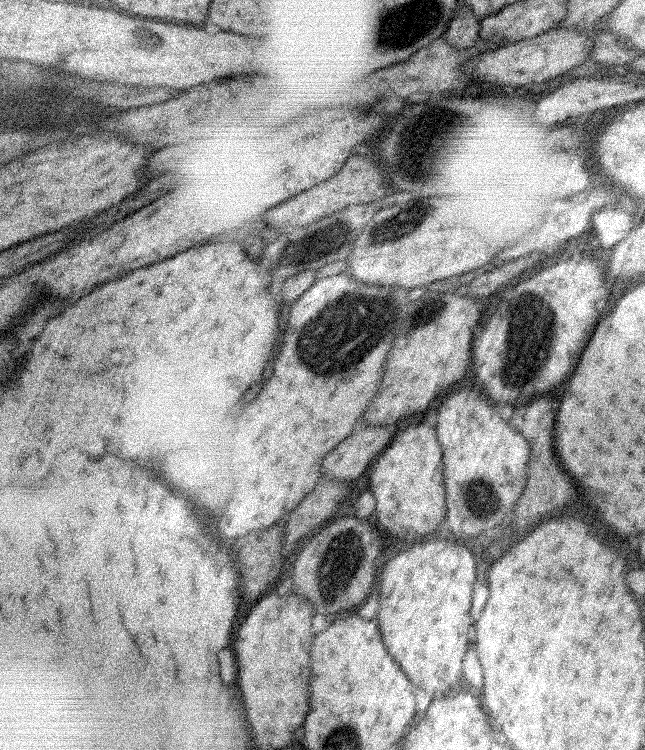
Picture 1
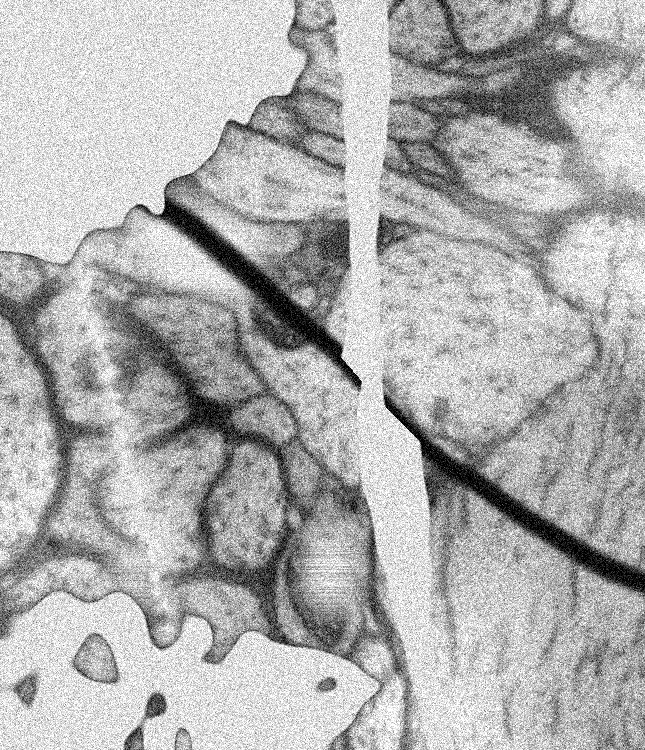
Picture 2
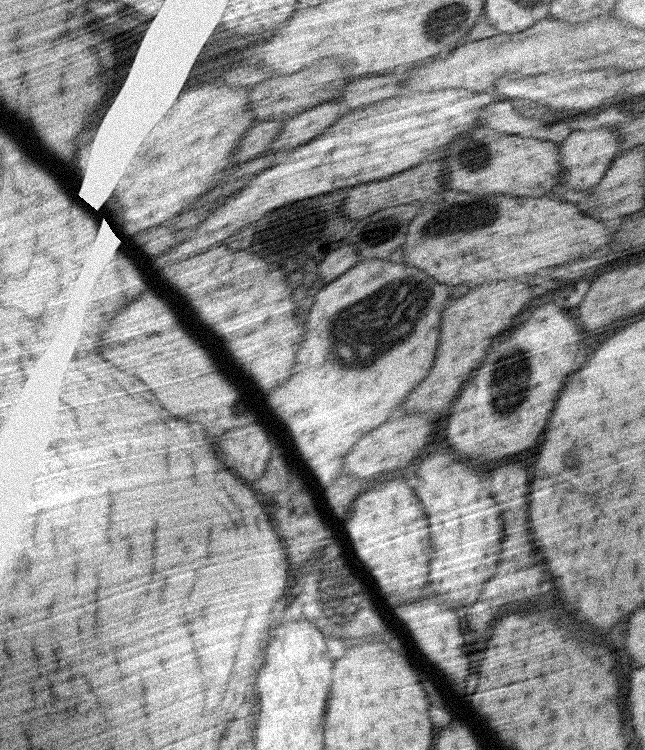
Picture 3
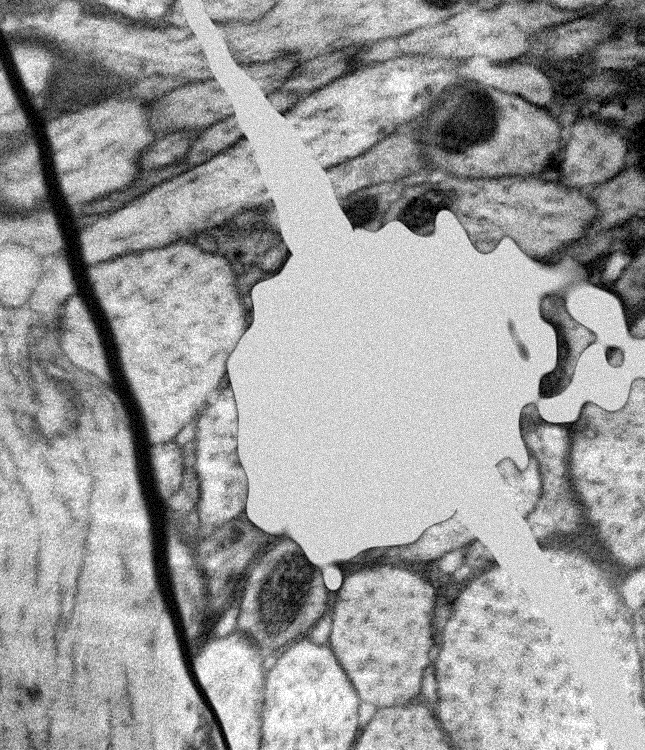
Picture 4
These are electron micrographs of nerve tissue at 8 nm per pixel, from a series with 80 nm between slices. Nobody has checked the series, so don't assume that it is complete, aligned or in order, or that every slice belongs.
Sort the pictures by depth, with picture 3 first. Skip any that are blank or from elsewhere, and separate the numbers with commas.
3, 2, 4, 1

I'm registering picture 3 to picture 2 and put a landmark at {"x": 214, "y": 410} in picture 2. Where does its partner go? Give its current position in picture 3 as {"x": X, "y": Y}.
{"x": 434, "y": 425}

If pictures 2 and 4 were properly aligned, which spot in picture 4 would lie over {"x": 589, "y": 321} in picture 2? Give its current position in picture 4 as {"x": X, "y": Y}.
{"x": 68, "y": 313}

